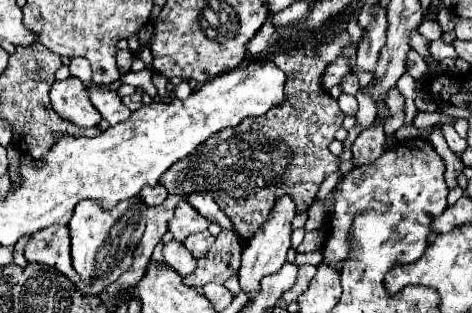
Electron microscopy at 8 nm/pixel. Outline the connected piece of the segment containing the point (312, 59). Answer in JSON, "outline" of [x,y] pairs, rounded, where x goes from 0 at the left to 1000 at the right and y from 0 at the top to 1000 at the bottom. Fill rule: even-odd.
{"outline":[[[722,99],[706,118],[697,137],[680,137],[667,150],[667,176],[650,176],[642,150],[629,150],[629,163],[570,163],[570,195],[595,214],[604,227],[604,316],[587,342],[574,342],[561,367],[515,380],[502,406],[464,419],[460,431],[447,431],[434,463],[426,463],[409,495],[396,495],[392,508],[379,508],[341,559],[337,591],[354,604],[354,617],[400,629],[405,617],[447,617],[447,629],[460,642],[468,674],[477,674],[498,725],[498,738],[515,764],[532,764],[553,712],[561,712],[570,687],[570,661],[578,661],[587,623],[621,623],[629,636],[629,674],[646,674],[689,565],[697,565],[718,534],[718,502],[697,482],[697,457],[710,444],[710,419],[722,406],[722,387],[731,367],[722,367],[722,348],[714,342],[714,323],[680,278],[680,240],[701,188],[710,188],[727,150],[735,144],[739,112],[735,99]]]}

